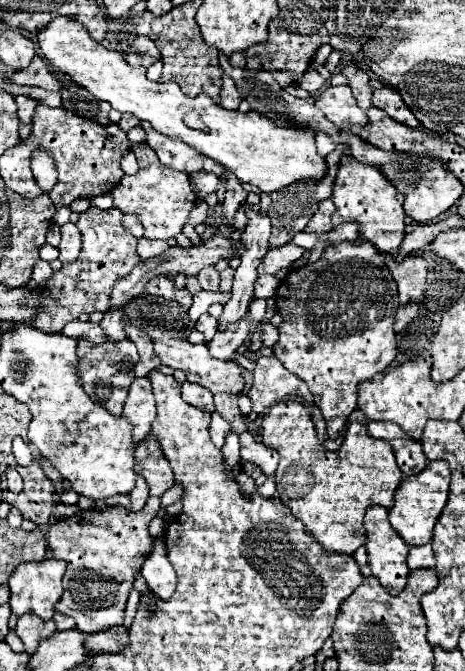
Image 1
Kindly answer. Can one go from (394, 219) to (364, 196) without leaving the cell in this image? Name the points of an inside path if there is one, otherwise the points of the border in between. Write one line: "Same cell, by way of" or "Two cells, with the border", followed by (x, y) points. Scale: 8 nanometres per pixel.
Same cell, by way of (389, 213)

